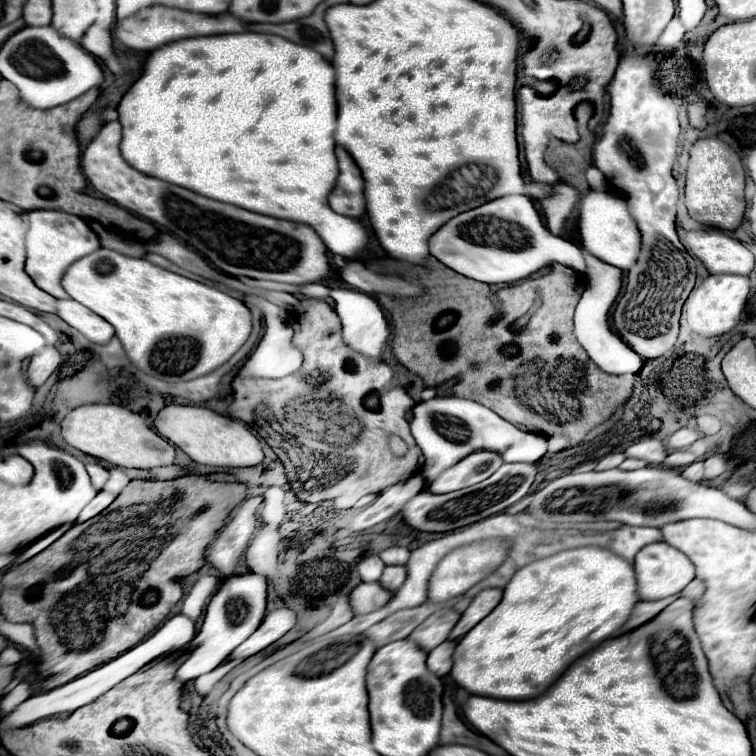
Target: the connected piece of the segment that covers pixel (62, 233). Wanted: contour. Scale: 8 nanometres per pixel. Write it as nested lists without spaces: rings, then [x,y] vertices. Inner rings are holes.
[[[33,210],[29,212],[29,230],[27,230],[27,262],[25,272],[31,280],[55,298],[69,298],[61,288],[61,278],[65,270],[77,260],[101,248],[97,234],[89,228],[89,224],[79,218],[57,210]]]

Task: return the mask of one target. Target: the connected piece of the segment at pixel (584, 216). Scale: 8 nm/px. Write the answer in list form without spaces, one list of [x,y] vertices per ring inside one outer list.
[[[589,190],[581,198],[581,208],[579,208],[579,244],[593,252],[599,260],[617,266],[621,270],[631,270],[631,266],[639,258],[639,246],[641,246],[641,234],[637,230],[637,224],[627,212],[625,200],[617,194],[611,192],[597,192]]]

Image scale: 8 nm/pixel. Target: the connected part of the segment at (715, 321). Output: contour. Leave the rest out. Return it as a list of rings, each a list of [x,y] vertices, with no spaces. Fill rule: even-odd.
[[[735,274],[707,276],[697,288],[691,290],[689,298],[685,300],[681,322],[687,324],[699,336],[705,336],[705,338],[721,336],[739,322],[741,310],[747,302],[747,294],[749,294],[749,278],[747,276],[735,276]]]

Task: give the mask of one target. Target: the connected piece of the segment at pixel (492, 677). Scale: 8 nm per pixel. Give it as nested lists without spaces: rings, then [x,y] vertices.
[[[587,546],[535,560],[515,572],[511,582],[505,586],[505,594],[497,610],[493,610],[489,618],[483,618],[477,628],[469,630],[469,634],[459,640],[453,654],[455,664],[451,678],[477,696],[501,700],[537,698],[567,670],[573,660],[595,648],[599,642],[611,638],[627,622],[637,600],[639,596],[633,566],[607,548]]]

